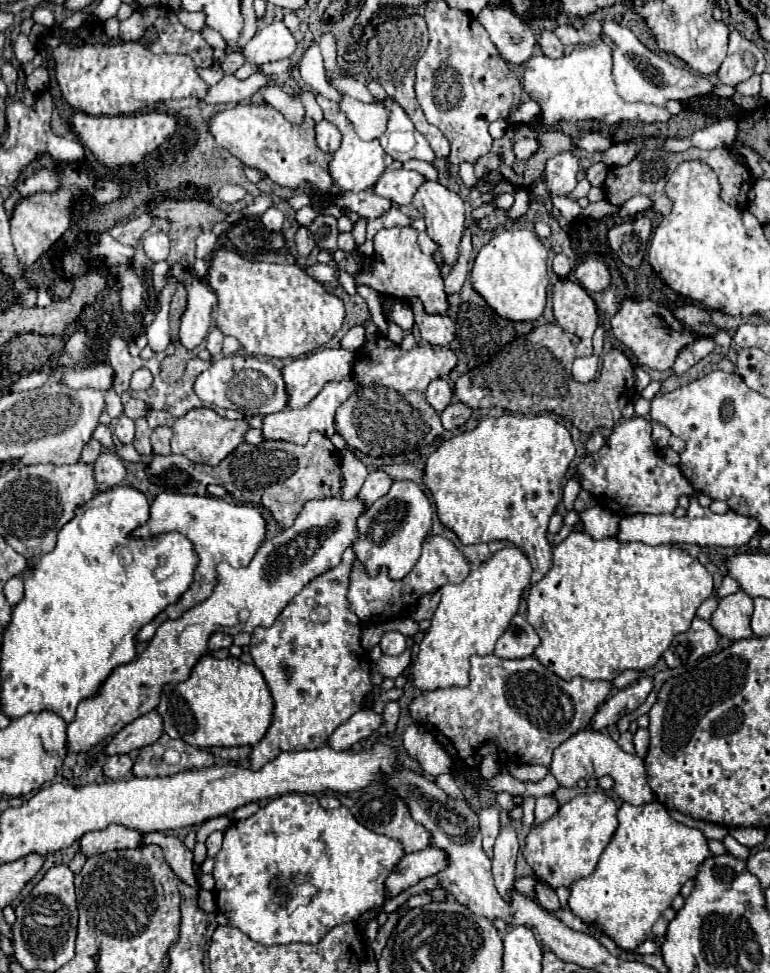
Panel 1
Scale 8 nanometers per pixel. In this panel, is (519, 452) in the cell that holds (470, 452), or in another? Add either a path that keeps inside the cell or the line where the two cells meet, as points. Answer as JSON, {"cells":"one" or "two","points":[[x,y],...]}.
{"cells":"one","points":[[482,444]]}

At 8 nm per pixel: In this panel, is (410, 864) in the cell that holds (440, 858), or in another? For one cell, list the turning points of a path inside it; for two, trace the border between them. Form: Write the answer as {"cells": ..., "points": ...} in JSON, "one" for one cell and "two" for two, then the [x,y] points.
{"cells":"one","points":[[425,862]]}

